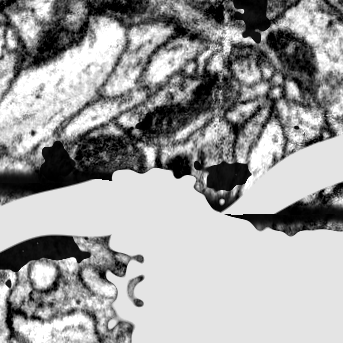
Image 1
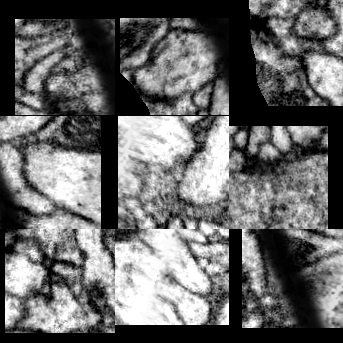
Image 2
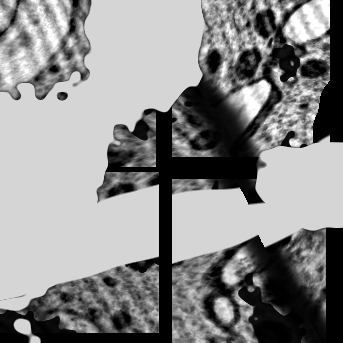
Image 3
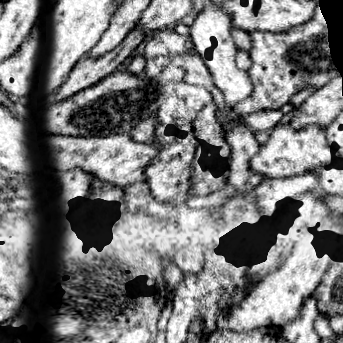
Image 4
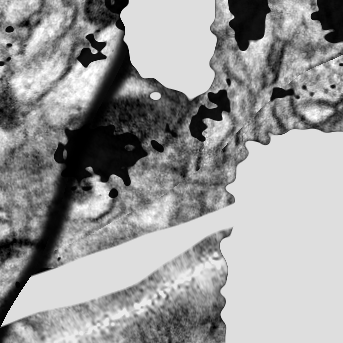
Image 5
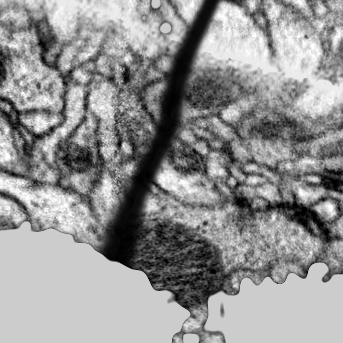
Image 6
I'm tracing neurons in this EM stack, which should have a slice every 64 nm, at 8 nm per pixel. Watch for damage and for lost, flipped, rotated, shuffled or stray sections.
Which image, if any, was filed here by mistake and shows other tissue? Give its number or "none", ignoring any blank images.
3

